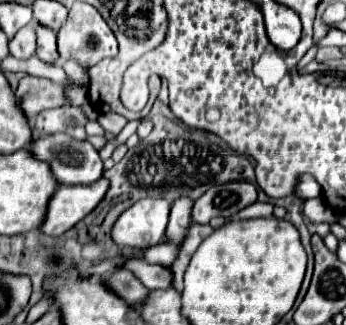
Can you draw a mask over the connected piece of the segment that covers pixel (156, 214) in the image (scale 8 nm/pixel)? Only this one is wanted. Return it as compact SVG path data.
M140 199L124 211L112 227L112 241L128 247L156 245L166 231L170 203L166 199Z

